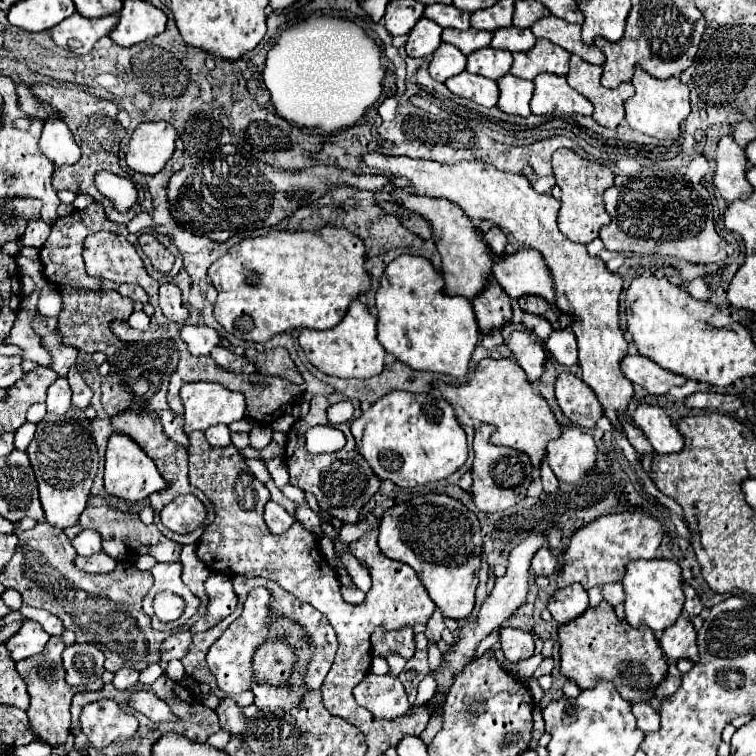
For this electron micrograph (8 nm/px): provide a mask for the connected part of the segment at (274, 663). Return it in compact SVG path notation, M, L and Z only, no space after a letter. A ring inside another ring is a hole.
M284 638L265 640L253 656L253 670L257 682L269 682L273 686L287 688L293 664L297 662L297 656L291 649Z

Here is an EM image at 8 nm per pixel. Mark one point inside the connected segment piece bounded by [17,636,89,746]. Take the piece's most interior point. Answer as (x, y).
(51, 696)

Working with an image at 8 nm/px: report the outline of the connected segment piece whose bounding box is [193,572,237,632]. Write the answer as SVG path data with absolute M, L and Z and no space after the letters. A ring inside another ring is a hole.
M211 572L209 578L205 580L205 590L209 596L209 608L207 614L193 624L195 632L203 632L213 628L217 622L227 618L235 610L237 594L233 590L231 578L221 574L221 572Z

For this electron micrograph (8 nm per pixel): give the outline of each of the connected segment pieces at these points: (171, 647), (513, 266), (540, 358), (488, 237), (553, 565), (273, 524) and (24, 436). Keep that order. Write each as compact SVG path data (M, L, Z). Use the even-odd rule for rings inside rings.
M191 632L173 634L173 636L165 638L161 644L161 660L163 662L169 662L173 658L181 660L189 652L189 646L191 646Z
M523 248L505 256L495 264L493 274L509 298L535 294L543 296L547 302L555 302L553 274L543 256L533 248Z
M513 322L505 324L501 328L501 334L503 334L505 346L513 352L515 360L525 370L527 380L529 382L539 380L541 374L545 372L545 360L547 360L545 342L539 336L535 336L535 332L523 326L515 326Z
M491 226L485 234L483 234L485 242L489 244L489 248L495 252L495 254L501 254L507 246L507 236L501 232L499 226Z
M543 546L535 552L531 568L537 576L551 576L557 570L557 558L553 556L553 552L547 546Z
M269 500L267 506L265 506L265 522L267 522L271 534L283 534L283 532L287 532L291 528L295 518L283 506Z
M25 422L17 432L15 432L15 448L17 450L25 450L29 446L29 442L33 440L35 434L35 424Z

